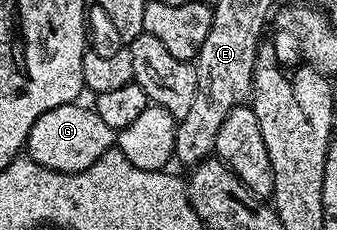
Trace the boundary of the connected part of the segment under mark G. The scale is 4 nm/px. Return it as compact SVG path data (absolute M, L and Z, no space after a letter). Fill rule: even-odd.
M81 102L64 104L47 110L31 126L31 134L26 140L29 158L56 172L81 172L102 156L116 143L116 129L103 121L94 107L81 105Z

